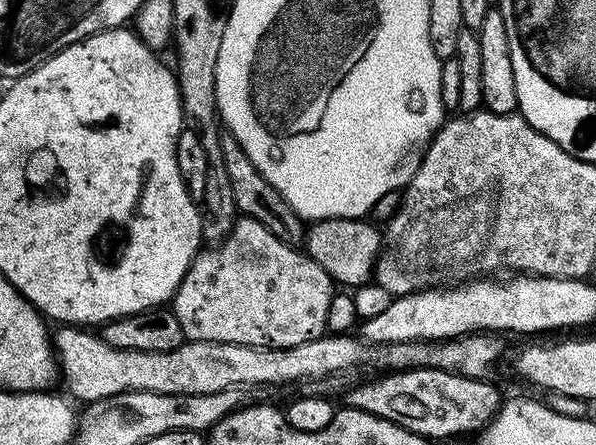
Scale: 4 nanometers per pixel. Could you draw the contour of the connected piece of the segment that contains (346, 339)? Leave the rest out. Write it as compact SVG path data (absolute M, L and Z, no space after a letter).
M62 325L53 332L52 342L60 368L60 379L64 384L65 390L69 392L75 400L83 399L83 404L89 405L98 403L101 399L110 399L114 395L120 395L125 391L151 391L152 393L196 393L197 395L215 395L220 393L220 389L228 389L229 387L272 387L281 389L285 383L302 383L313 381L315 379L324 379L327 375L341 375L343 373L353 372L353 367L358 367L361 363L379 363L384 369L409 369L411 367L439 367L442 371L453 371L455 375L467 375L473 379L480 379L489 376L489 371L493 369L494 362L502 355L501 338L495 337L490 333L475 333L470 336L463 336L461 339L447 341L415 341L413 343L387 343L385 345L371 345L361 338L355 337L350 333L327 333L321 339L313 339L312 341L304 341L300 345L292 345L291 347L253 347L252 345L236 345L235 343L221 343L220 341L187 341L181 343L176 349L172 349L168 353L140 353L139 351L129 351L128 349L112 349L112 345L108 345L97 334L94 335L93 330L83 329L78 325Z

